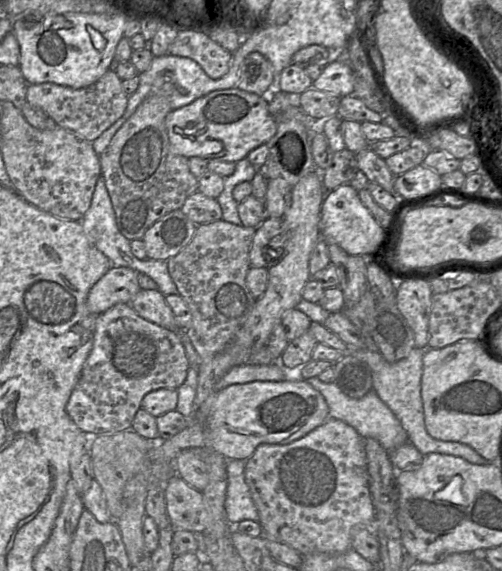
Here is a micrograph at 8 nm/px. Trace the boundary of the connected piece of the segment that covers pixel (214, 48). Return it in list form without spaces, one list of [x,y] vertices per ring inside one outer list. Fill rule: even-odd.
[[[183,26],[168,48],[168,55],[187,57],[197,62],[212,79],[223,77],[229,70],[233,54],[213,41],[207,31]]]

